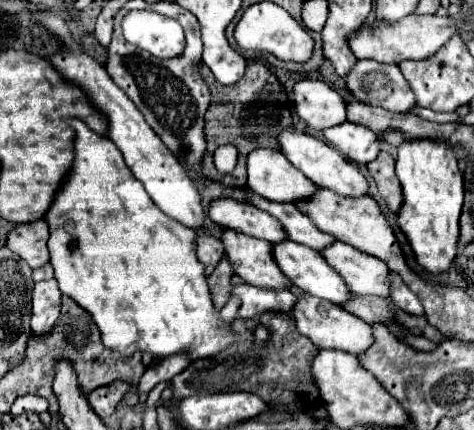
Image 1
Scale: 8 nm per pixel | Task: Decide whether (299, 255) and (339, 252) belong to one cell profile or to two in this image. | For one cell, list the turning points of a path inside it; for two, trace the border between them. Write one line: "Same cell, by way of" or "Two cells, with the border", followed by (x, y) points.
Two cells, with the border (320, 252), (321, 256), (327, 261), (327, 264), (334, 268), (337, 274), (340, 274), (343, 282), (346, 282), (351, 294)

